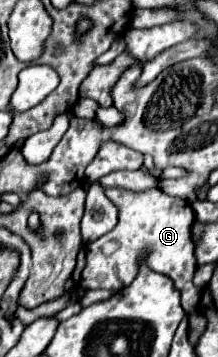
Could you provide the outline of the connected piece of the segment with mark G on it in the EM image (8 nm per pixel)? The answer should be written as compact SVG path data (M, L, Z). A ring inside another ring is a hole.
M107 187L105 195L119 209L119 223L113 231L87 245L87 267L81 275L81 287L121 291L121 287L127 287L137 277L139 265L143 261L153 271L165 273L175 281L175 287L183 295L183 309L187 313L197 311L201 289L191 281L197 269L193 255L195 247L191 241L191 225L195 221L191 203L179 197L169 197L159 187L145 191ZM143 255L145 259L141 259Z

